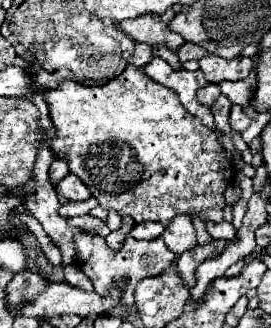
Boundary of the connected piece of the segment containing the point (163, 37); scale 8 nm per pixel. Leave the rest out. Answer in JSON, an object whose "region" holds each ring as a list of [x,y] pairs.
{"region":[[[139,16],[135,20],[123,20],[121,28],[135,40],[149,46],[165,44],[171,52],[177,52],[185,42],[179,34],[173,34],[167,24],[167,16]]]}

